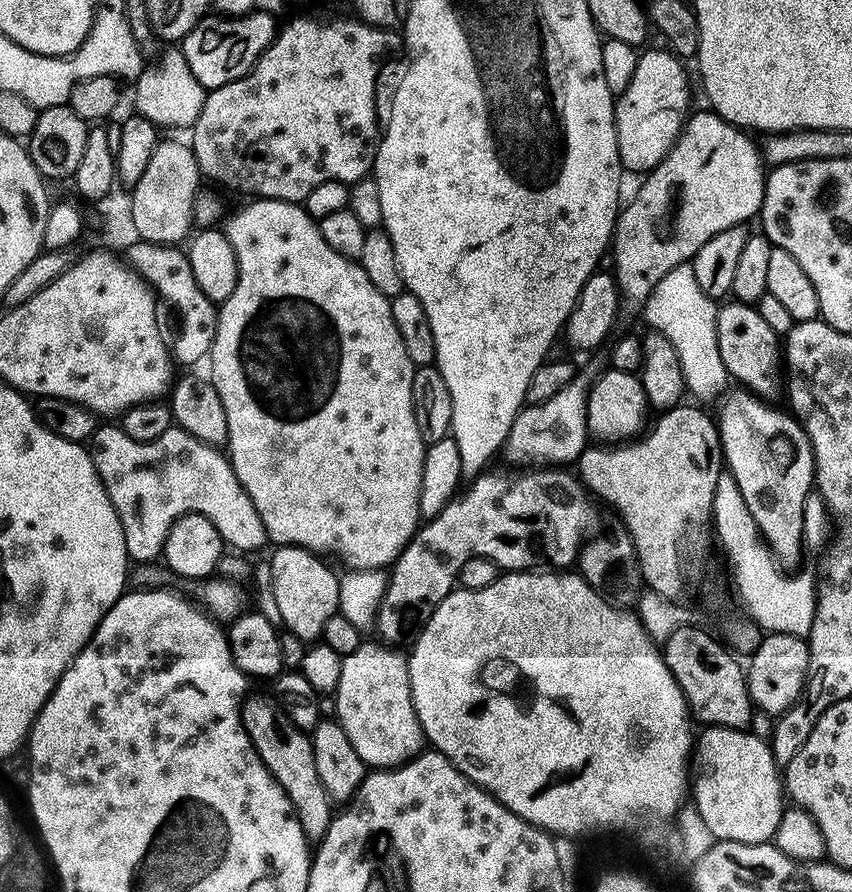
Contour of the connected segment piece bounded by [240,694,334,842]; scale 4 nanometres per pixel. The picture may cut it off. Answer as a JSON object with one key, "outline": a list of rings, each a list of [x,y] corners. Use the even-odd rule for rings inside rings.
{"outline":[[[249,695],[243,701],[240,714],[241,722],[261,761],[287,794],[305,838],[310,842],[319,842],[326,838],[326,830],[330,830],[330,822],[334,815],[334,801],[318,776],[311,735],[296,725],[285,709],[280,704],[276,705],[268,696]]]}

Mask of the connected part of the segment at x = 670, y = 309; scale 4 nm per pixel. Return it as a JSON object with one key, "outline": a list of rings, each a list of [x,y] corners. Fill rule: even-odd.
{"outline":[[[684,263],[658,282],[642,310],[650,324],[648,326],[664,335],[677,351],[685,389],[704,404],[715,403],[725,393],[726,384],[730,382],[718,346],[717,309],[717,303],[698,286],[692,266]]]}

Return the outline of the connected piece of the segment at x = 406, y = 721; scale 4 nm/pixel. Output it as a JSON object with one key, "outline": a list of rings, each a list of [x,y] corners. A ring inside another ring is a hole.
{"outline":[[[362,642],[357,649],[342,659],[342,678],[338,678],[338,686],[334,693],[336,713],[334,719],[346,732],[351,746],[358,752],[358,758],[372,770],[381,768],[397,768],[412,760],[426,748],[426,737],[418,714],[414,710],[414,698],[410,690],[410,674],[408,673],[408,656],[400,653],[396,646],[384,642],[368,644]]]}

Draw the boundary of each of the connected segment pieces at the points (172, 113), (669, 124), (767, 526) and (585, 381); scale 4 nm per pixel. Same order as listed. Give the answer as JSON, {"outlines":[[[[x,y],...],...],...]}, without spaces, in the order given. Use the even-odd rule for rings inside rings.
{"outlines":[[[[178,48],[168,51],[156,66],[143,69],[133,87],[135,87],[133,109],[137,115],[145,117],[160,128],[170,126],[184,130],[195,124],[208,93],[207,89],[194,78],[189,64],[185,62],[183,51]]],[[[652,48],[636,57],[634,78],[615,101],[616,141],[620,163],[632,172],[647,174],[667,155],[689,115],[688,76],[681,57],[671,51]]],[[[748,390],[739,391],[729,391],[718,404],[722,460],[734,476],[773,560],[792,570],[806,552],[804,505],[809,503],[808,491],[813,491],[816,479],[812,443],[795,416],[785,409],[784,413],[780,408],[771,408],[767,399]]],[[[577,371],[568,384],[562,386],[545,401],[529,403],[521,408],[510,426],[506,445],[509,465],[512,466],[568,466],[580,459],[586,445],[588,434],[588,389],[594,378],[583,376]]]]}

